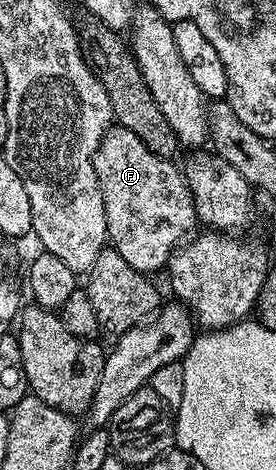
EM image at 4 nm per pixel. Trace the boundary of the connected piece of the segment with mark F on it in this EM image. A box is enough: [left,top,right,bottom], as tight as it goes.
[94,126,199,274]

